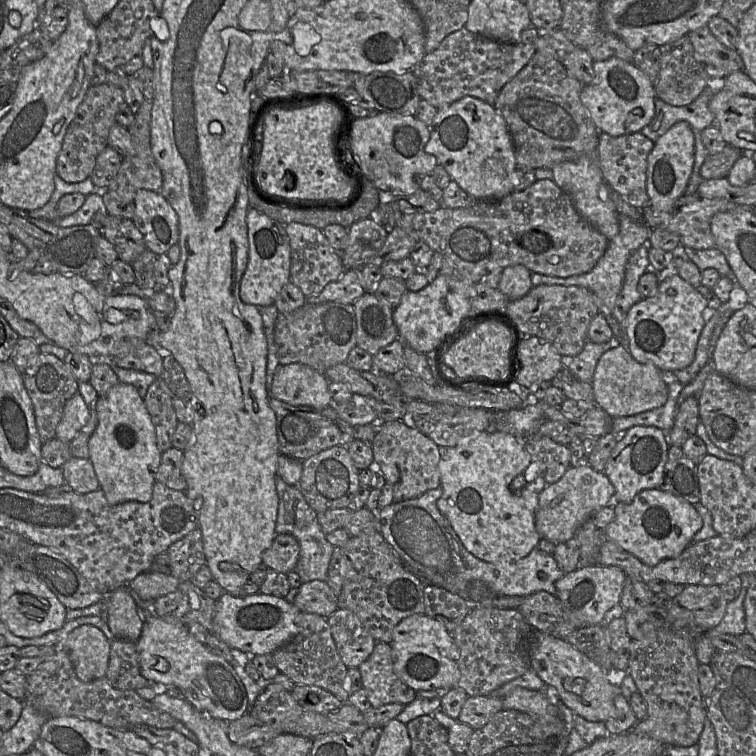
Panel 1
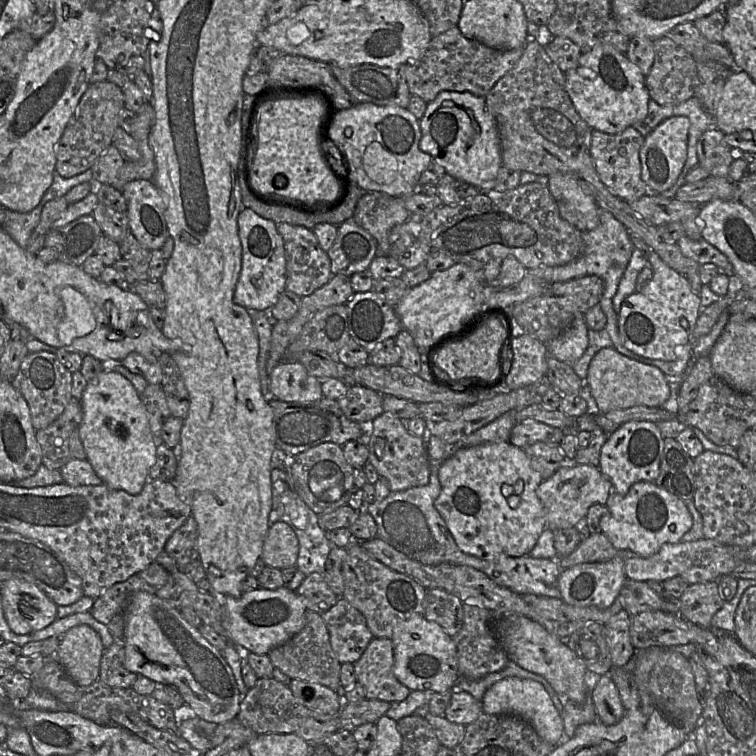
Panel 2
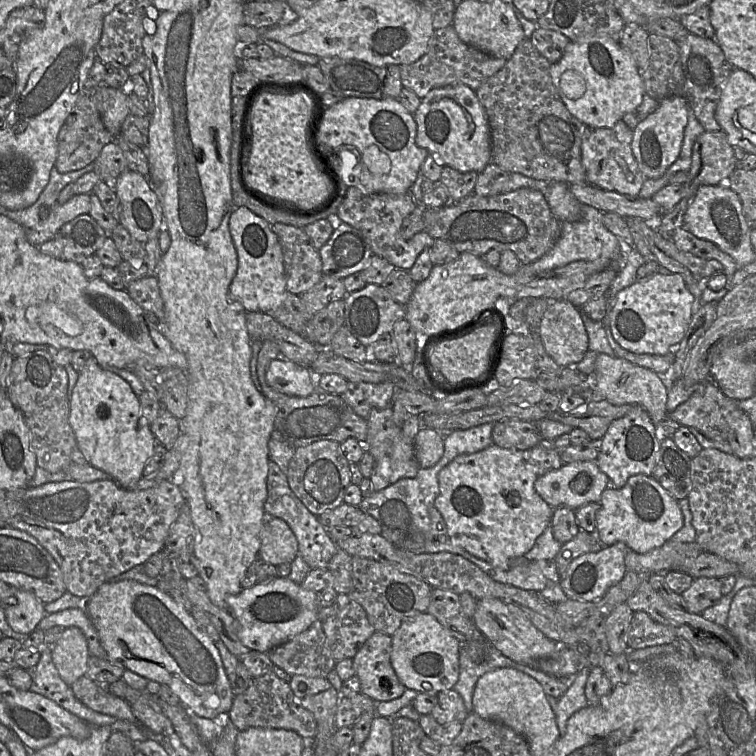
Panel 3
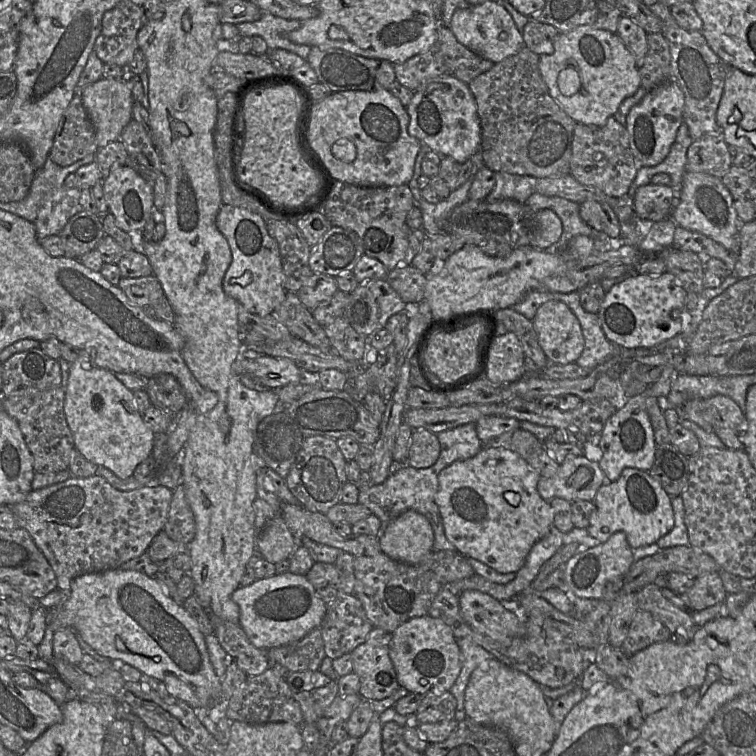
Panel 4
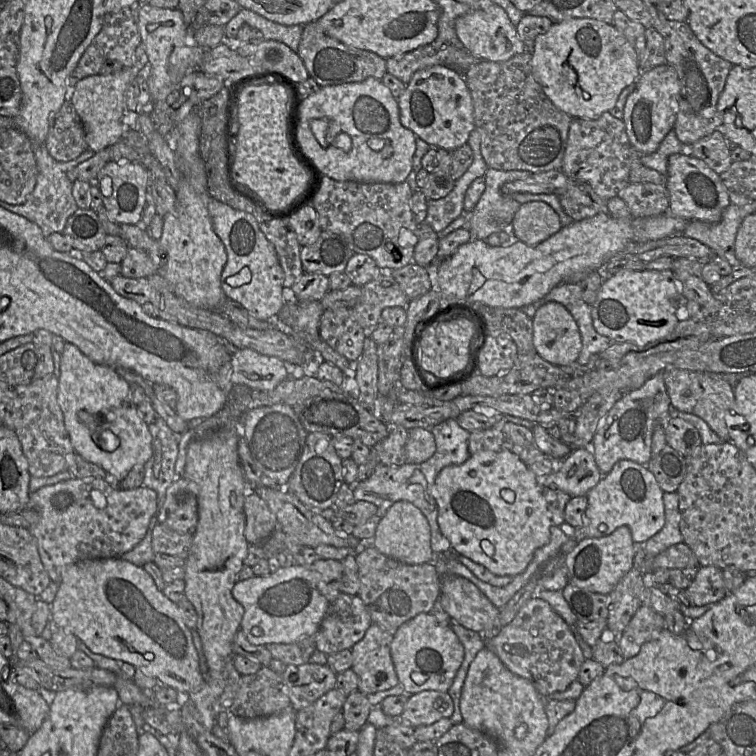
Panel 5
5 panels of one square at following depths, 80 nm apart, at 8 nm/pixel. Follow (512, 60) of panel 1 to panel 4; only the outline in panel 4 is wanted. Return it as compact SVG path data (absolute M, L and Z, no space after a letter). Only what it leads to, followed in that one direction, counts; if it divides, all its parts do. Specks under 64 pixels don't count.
M442 26L438 29L433 45L424 53L417 54L403 63L393 64L396 80L415 92L429 79L450 76L469 84L480 74L490 70L495 64L459 43L450 27Z

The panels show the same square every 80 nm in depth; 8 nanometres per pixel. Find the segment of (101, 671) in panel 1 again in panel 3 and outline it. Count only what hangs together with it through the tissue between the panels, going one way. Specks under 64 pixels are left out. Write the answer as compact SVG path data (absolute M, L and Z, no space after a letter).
M64 629L52 646L51 654L53 663L66 684L72 685L86 675L90 653L81 629Z

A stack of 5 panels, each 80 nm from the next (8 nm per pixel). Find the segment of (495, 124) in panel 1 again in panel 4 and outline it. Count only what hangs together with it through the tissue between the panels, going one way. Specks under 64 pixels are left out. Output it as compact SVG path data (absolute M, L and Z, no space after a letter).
M457 78L429 79L414 92L406 111L409 115L408 133L440 156L462 163L480 150L481 126L476 102L468 84Z

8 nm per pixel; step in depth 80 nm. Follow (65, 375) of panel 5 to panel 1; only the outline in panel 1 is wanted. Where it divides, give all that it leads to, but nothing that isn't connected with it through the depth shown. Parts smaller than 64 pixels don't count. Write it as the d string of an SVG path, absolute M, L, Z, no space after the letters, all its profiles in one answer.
M119 382L96 400L97 426L89 439L91 461L101 490L110 505L127 501L149 502L161 463L155 427L137 389Z

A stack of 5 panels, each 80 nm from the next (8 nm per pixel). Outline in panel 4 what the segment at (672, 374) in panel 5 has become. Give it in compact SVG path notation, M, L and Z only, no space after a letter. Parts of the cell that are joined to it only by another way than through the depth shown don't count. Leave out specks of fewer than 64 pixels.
M726 395L702 398L701 412L727 448L744 450L740 435L747 429L746 416L732 398Z

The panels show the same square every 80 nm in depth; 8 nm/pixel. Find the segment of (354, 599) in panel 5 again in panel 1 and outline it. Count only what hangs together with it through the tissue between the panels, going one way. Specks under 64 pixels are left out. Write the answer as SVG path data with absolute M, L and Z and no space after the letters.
M338 608L327 621L343 663L348 668L358 668L370 656L377 641L358 616L348 609Z

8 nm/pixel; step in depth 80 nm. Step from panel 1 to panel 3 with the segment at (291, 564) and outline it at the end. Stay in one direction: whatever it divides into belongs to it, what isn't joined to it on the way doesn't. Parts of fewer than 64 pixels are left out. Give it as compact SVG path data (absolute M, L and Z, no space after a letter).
M273 517L260 534L259 554L263 561L275 566L291 564L298 553L298 542L288 524Z

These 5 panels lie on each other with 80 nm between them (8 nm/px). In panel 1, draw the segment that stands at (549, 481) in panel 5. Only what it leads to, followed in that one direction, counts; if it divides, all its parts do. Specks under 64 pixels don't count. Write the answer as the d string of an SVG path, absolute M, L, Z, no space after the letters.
M588 463L570 466L560 480L547 485L539 495L535 524L541 538L554 544L573 538L578 528L596 511L615 498L615 488L604 472L596 471Z

